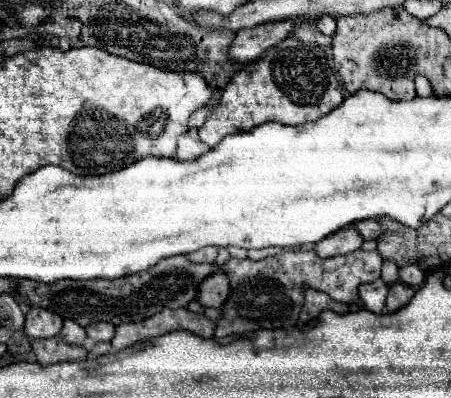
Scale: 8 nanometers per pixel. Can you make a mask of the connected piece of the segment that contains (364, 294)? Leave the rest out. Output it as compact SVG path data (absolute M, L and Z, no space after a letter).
M376 279L376 281L360 287L360 299L362 299L364 307L372 313L382 313L384 311L386 295L388 295L388 285L382 279Z

